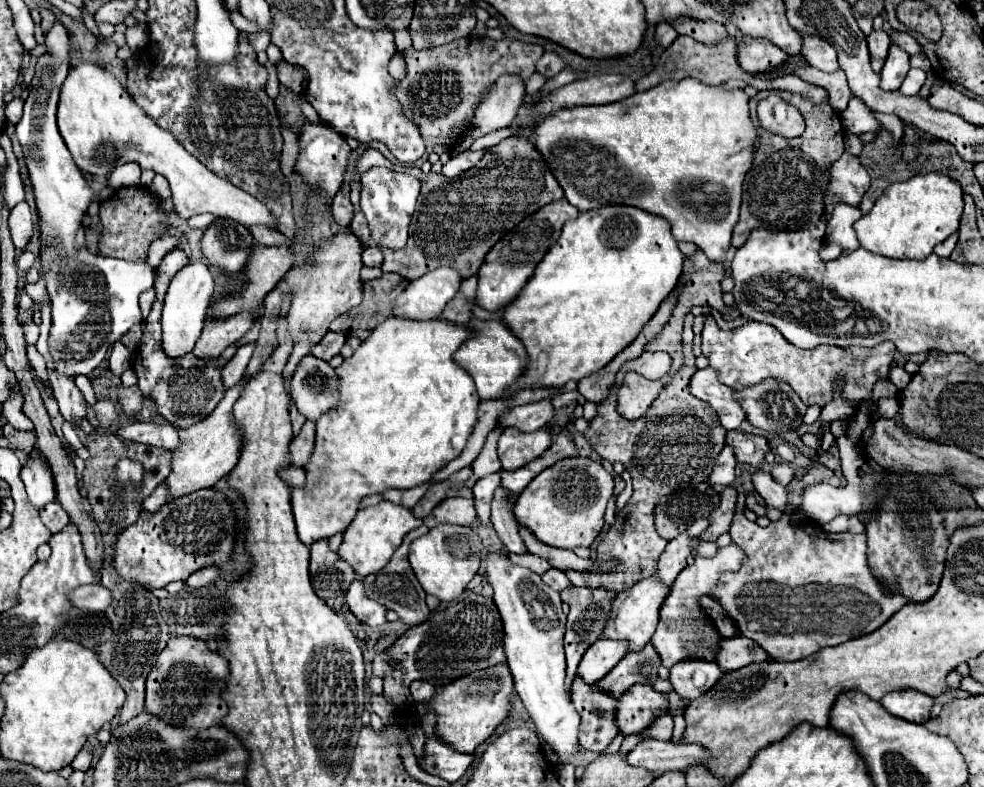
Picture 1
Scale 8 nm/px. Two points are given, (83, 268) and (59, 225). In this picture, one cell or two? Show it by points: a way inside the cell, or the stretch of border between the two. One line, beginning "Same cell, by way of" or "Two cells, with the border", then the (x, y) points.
Same cell, by way of (68, 247)

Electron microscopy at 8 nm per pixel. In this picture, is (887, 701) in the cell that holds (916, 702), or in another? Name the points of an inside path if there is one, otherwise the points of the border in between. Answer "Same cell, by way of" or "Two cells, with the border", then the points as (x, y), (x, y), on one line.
Same cell, by way of (902, 702)

